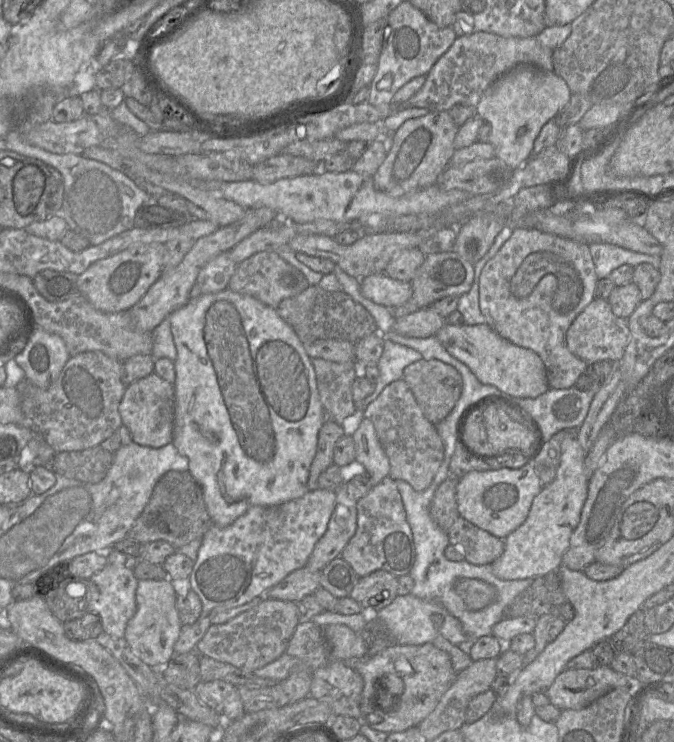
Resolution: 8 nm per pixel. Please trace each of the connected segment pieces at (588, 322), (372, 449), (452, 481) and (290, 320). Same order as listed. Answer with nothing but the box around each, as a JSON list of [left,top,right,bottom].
[[566,299,629,363],[352,418,390,486],[430,475,460,533],[276,285,378,345]]

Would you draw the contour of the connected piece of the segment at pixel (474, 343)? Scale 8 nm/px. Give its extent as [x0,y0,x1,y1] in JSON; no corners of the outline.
[434,323,550,400]

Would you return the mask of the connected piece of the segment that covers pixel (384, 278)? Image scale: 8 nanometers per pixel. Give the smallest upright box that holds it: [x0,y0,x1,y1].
[360,273,413,308]

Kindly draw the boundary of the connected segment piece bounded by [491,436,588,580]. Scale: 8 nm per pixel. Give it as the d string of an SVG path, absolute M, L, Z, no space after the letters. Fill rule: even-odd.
M567 436L561 444L561 457L555 479L533 499L524 523L504 539L504 551L492 564L492 572L501 580L535 579L556 571L562 565L562 556L569 547L570 537L577 527L581 510L587 499L588 479L584 473L585 451L575 436Z

